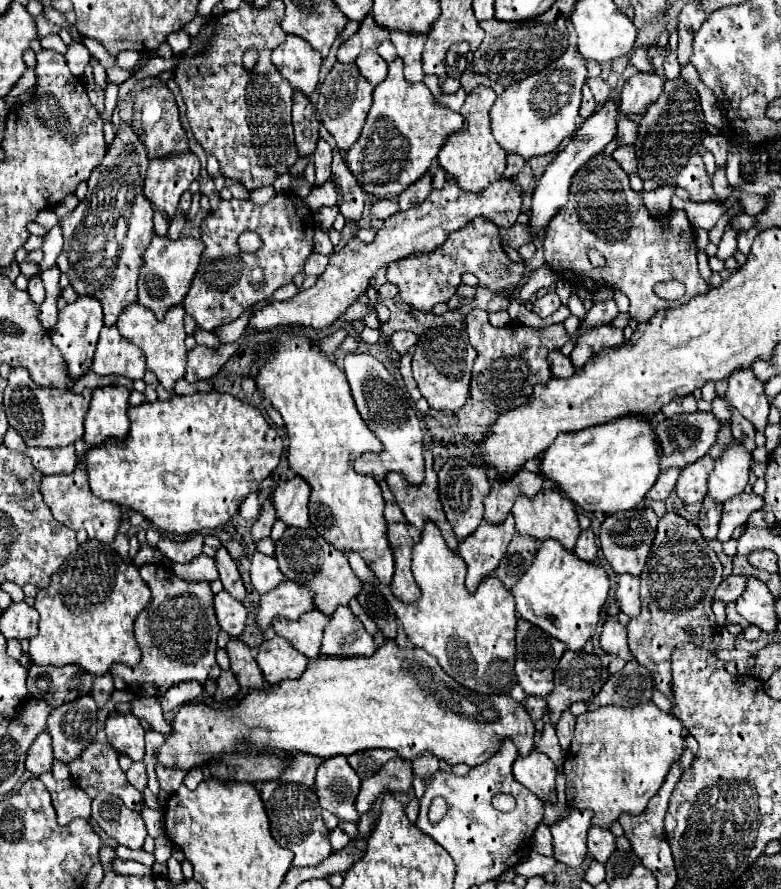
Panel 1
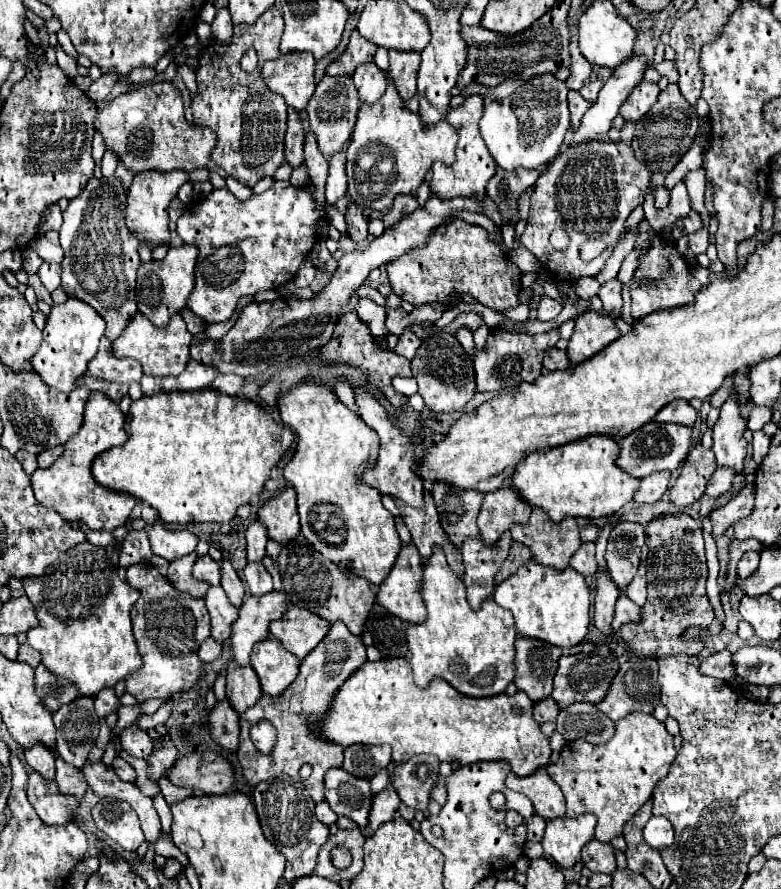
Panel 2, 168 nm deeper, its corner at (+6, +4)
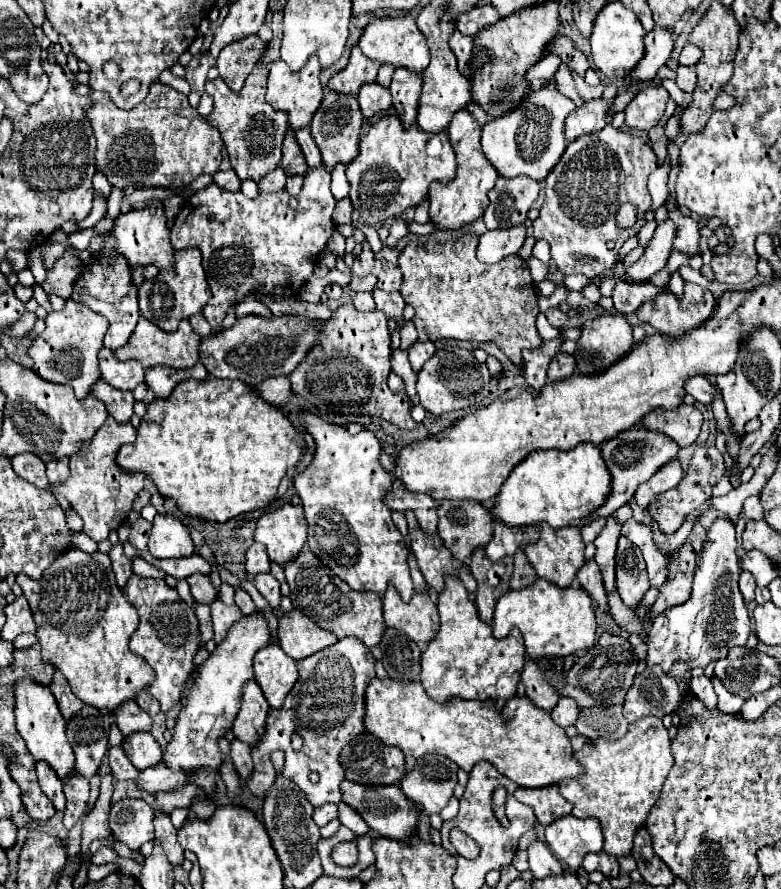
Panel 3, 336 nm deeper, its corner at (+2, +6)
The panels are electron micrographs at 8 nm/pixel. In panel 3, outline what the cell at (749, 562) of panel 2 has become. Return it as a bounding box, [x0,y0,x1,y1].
[739,572,757,602]

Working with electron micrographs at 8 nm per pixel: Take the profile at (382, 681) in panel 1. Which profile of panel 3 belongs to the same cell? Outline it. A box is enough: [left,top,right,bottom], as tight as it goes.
[365,678,583,788]

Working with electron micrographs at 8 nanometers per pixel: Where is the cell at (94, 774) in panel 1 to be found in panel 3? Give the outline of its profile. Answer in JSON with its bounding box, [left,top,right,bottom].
[153,812,183,864]

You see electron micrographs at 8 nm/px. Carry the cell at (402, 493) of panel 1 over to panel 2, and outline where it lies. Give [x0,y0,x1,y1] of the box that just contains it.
[403,494,463,576]

